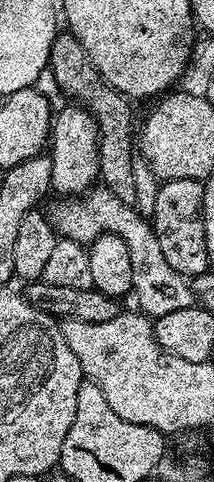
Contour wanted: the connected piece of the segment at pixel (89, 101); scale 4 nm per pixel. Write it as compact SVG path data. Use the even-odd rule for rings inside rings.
M71 33L57 34L54 45L50 49L48 58L48 67L51 68L54 77L57 79L57 85L65 96L69 95L69 100L83 105L87 111L95 117L96 127L100 131L100 140L98 141L98 161L100 162L99 182L118 197L118 201L123 203L135 204L134 197L134 127L132 131L132 107L127 95L118 93L113 87L104 82L103 77L96 71L96 67L88 59L86 49L82 49L80 42L75 39Z

